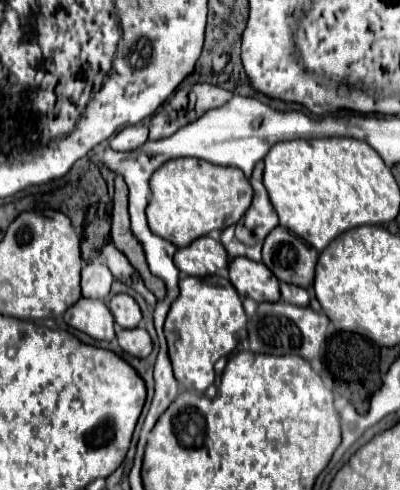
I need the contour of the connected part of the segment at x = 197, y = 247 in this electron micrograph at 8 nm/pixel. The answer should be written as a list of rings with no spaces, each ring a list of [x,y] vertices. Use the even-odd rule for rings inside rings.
[[[201,236],[193,240],[189,246],[177,250],[175,254],[175,266],[193,276],[209,276],[215,274],[217,268],[225,268],[229,262],[225,248],[219,240],[213,240],[209,236]]]

